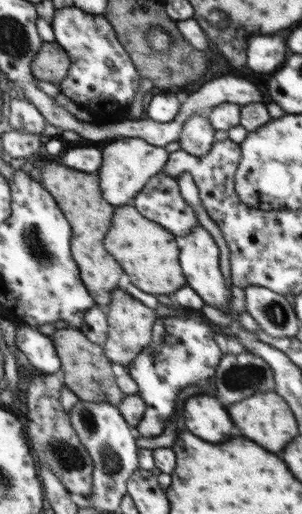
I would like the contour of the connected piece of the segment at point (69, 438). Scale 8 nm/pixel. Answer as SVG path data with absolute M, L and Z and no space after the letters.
M40 374L35 376L28 385L27 407L28 407L28 443L32 443L32 451L36 453L36 459L40 465L46 463L54 475L60 479L60 483L70 491L78 495L88 496L92 494L92 474L94 473L94 463L90 453L87 451L82 440L79 438L74 423L71 421L70 412L62 404L62 392L64 384L55 374Z

